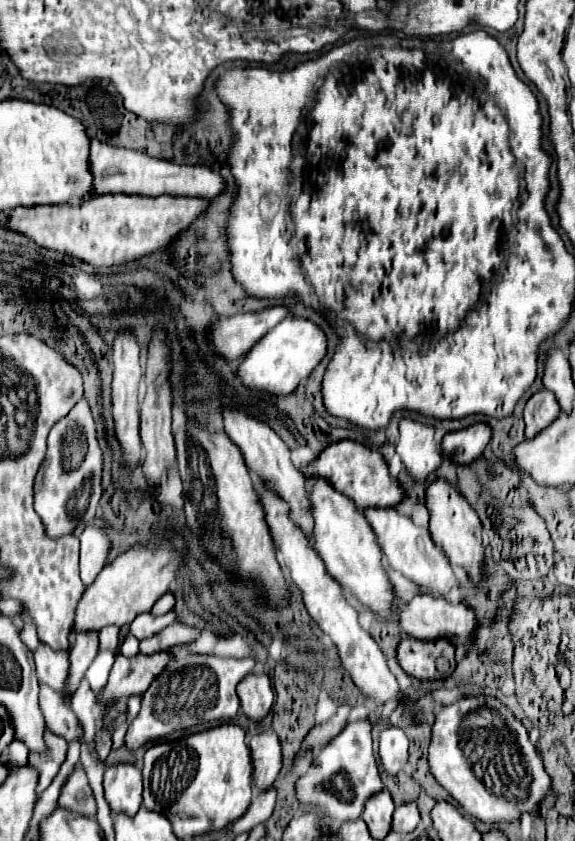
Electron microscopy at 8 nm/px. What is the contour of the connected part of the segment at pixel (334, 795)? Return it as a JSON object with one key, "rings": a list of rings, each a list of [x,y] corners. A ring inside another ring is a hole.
{"rings":[[[368,717],[350,721],[340,735],[336,735],[322,753],[314,759],[314,765],[298,779],[296,797],[310,807],[318,807],[332,823],[356,821],[370,797],[384,791],[384,783],[378,775],[378,765],[372,753],[372,723]]]}

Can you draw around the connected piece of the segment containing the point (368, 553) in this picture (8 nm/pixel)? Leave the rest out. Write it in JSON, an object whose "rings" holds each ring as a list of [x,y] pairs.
{"rings":[[[308,479],[308,503],[314,519],[314,549],[326,565],[326,571],[344,585],[360,603],[368,605],[380,619],[394,613],[392,585],[384,571],[384,555],[374,543],[374,531],[370,529],[364,513],[342,493],[338,493],[326,479]]]}

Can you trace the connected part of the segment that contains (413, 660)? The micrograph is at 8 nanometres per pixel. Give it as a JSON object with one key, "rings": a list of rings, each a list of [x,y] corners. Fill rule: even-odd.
{"rings":[[[406,637],[398,645],[400,667],[416,679],[440,679],[440,673],[452,673],[456,667],[456,647],[450,641],[420,641]]]}

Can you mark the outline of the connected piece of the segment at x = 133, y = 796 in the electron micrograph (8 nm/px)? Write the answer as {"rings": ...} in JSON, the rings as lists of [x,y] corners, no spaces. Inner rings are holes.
{"rings":[[[130,763],[110,765],[104,773],[104,795],[106,795],[106,801],[110,803],[112,813],[124,811],[126,815],[134,815],[142,803],[142,771]]]}

